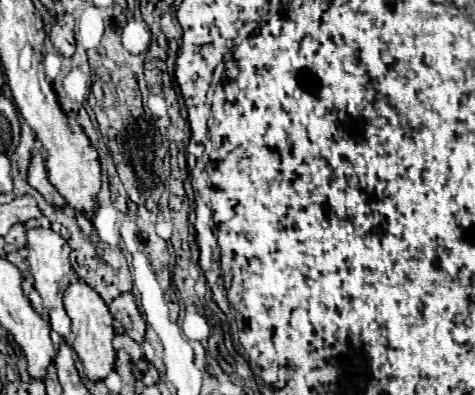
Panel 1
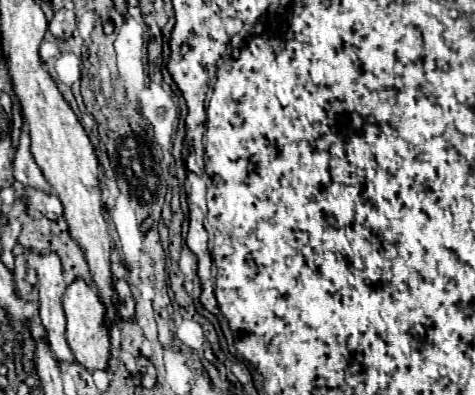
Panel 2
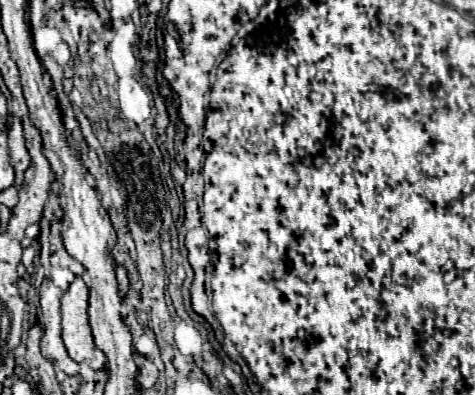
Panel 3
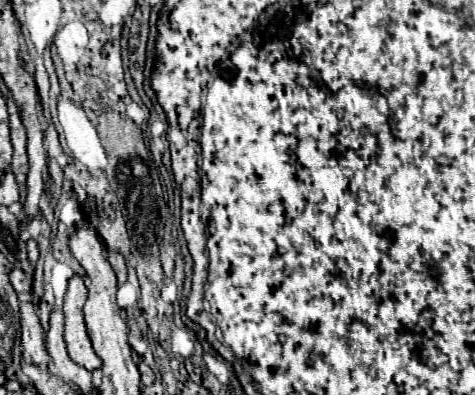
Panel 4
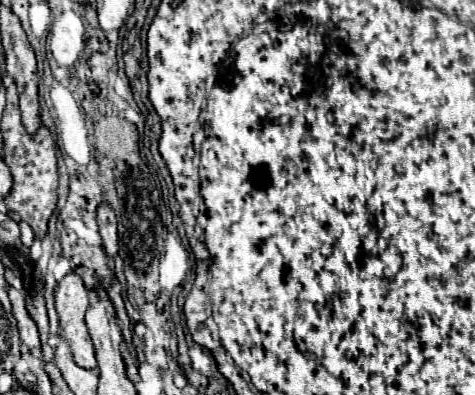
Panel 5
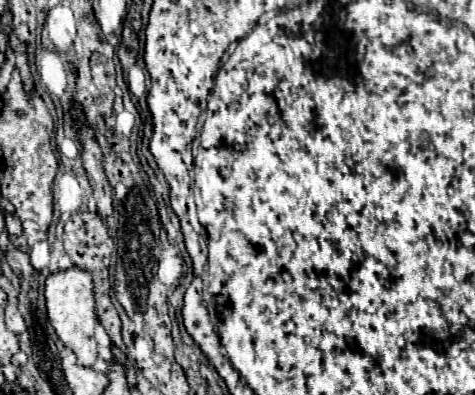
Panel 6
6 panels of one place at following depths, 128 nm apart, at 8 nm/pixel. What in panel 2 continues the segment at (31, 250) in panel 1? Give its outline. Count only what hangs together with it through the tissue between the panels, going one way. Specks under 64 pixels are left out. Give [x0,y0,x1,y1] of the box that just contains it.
[30,252,74,362]

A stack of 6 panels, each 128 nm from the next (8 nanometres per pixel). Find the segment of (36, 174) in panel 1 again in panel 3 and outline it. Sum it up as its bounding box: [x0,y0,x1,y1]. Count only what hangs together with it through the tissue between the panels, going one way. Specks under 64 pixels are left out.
[8,120,30,186]

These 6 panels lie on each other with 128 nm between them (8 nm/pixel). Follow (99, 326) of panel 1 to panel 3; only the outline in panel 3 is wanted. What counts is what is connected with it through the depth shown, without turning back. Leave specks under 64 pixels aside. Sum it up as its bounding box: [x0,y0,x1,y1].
[62,278,106,370]

